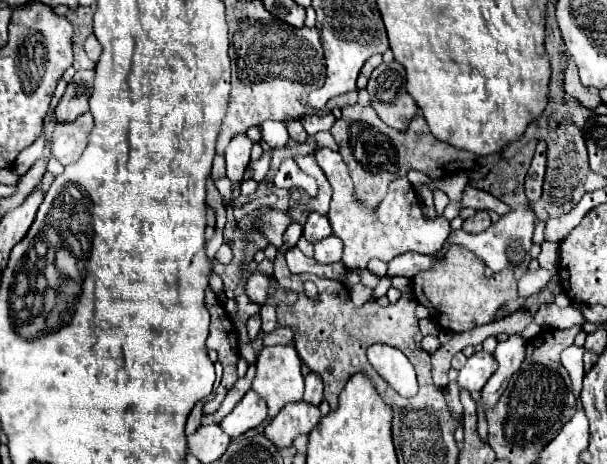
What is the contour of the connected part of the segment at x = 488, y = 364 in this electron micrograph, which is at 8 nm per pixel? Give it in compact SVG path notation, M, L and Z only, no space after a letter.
M475 352L467 364L459 370L459 376L457 376L457 386L459 390L467 390L469 394L471 392L479 392L485 382L489 380L489 376L495 372L495 360L493 360L493 354L487 354L487 352Z

